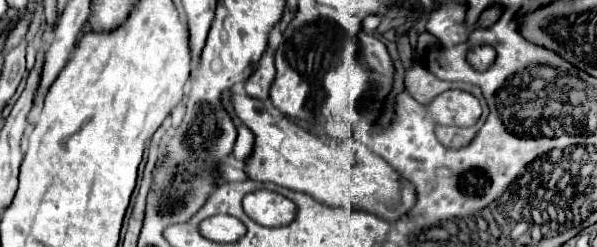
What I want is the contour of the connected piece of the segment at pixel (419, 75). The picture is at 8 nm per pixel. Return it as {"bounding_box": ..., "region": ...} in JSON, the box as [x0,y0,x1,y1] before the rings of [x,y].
{"bounding_box":[404,63,464,105],"region":[[[414,63],[408,71],[406,71],[406,79],[404,79],[406,91],[422,105],[428,105],[436,95],[448,91],[448,89],[462,89],[464,91],[464,83],[450,83],[450,81],[440,81],[436,75],[428,73],[422,65]]]}

